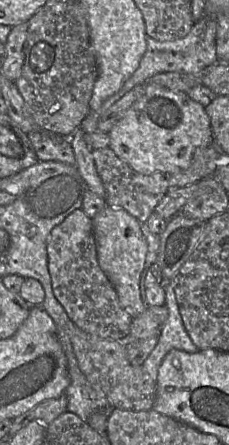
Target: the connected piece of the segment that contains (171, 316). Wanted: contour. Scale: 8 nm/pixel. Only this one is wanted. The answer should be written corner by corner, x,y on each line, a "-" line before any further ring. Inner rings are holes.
163,278
163,284
161,284
165,290
165,306
168,309
168,318
158,336
158,342
152,352
149,354
147,359
141,365
143,370
149,374
153,381
156,382
158,376
159,367
164,359
164,357
171,350
181,350
188,353
195,353
199,349
193,343
189,337
182,321
182,317
179,312
178,304
176,301
175,293
171,284
171,281
165,281

